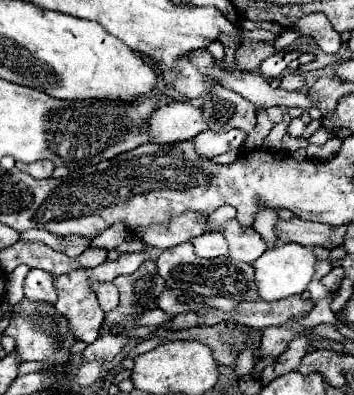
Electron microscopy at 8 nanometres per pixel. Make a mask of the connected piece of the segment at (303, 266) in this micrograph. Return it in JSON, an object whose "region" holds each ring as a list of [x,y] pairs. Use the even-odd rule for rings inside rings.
{"region":[[[281,244],[281,246],[275,246],[275,248],[267,250],[265,254],[261,254],[253,262],[253,268],[255,268],[253,282],[257,286],[259,298],[271,302],[271,300],[281,300],[281,298],[305,292],[307,284],[311,282],[311,278],[315,274],[315,262],[317,262],[317,258],[313,256],[311,246]]]}

